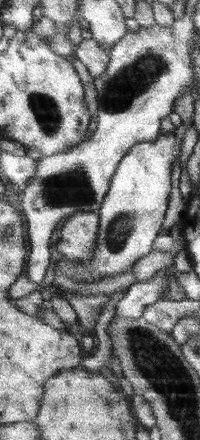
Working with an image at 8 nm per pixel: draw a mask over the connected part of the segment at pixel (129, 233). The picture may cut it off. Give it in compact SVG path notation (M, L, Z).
M162 131L158 139L134 145L131 151L123 157L112 178L111 188L98 211L101 215L101 224L98 242L96 242L96 252L92 253L88 260L70 260L70 258L62 257L64 261L74 263L72 269L78 275L78 282L90 283L127 272L130 267L131 269L135 267L138 260L157 249L158 233L166 221L168 201L170 201L170 193L172 193L172 165L180 155L182 155L182 140L176 137L174 131L168 133Z

